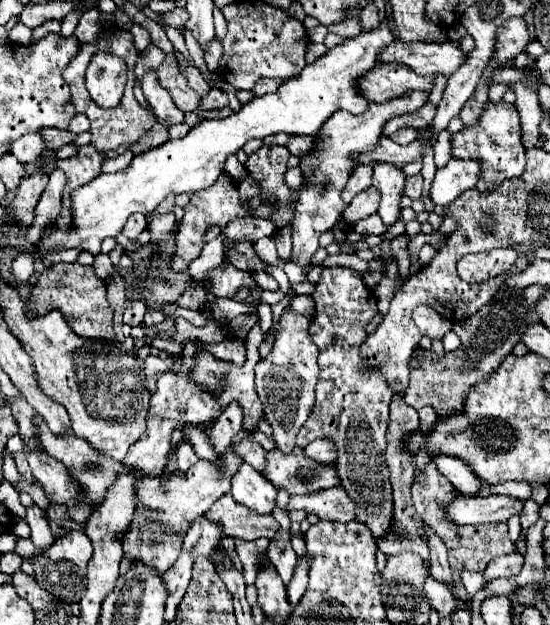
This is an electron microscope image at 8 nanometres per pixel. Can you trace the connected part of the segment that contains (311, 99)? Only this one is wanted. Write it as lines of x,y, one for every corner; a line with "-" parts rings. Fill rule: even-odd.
380,23
372,31
364,31
356,39
346,39
344,45
332,47
324,57
316,63
304,67
296,77
290,77
276,93
254,97
246,103
238,113
226,119
206,119
200,121
190,133
182,139
170,139
164,145
150,149
146,153
134,155
130,165
116,173
102,173
94,181
76,189
72,197
72,221
70,231
62,231
56,227
56,219
52,219
40,235
36,249
40,255
54,251
72,251
72,255
60,257
60,261
72,263
78,253
88,251
92,255
100,253
100,243
106,237
116,237
126,219
132,213
150,215
158,203
170,193
186,193
186,191
202,191
214,185
214,181
224,171
224,161
230,153
242,149
242,145
250,139
264,139
274,133
288,133
288,135
316,135
324,121
344,109
352,115
364,113
368,101
356,93
356,77
368,73
368,69
376,67
378,51
394,41
388,23

